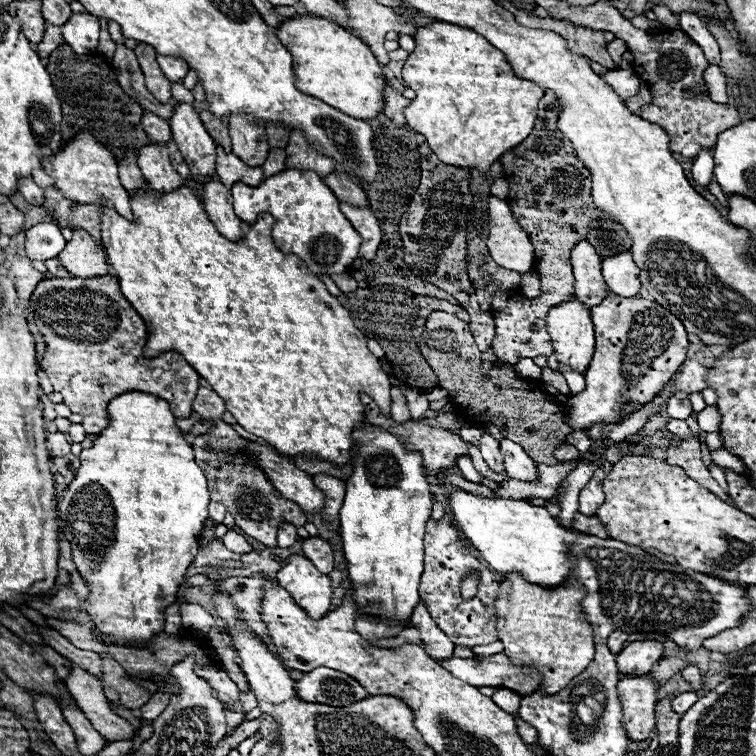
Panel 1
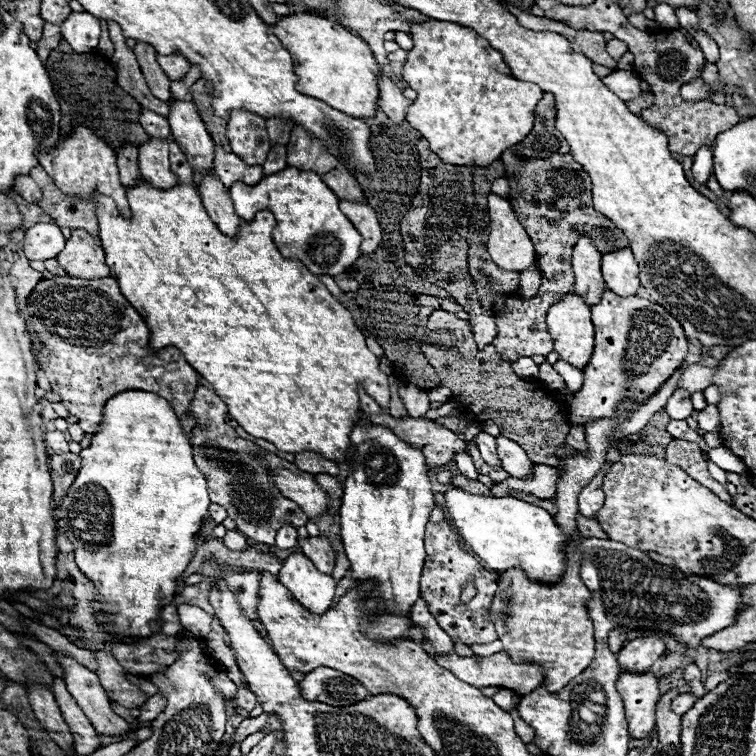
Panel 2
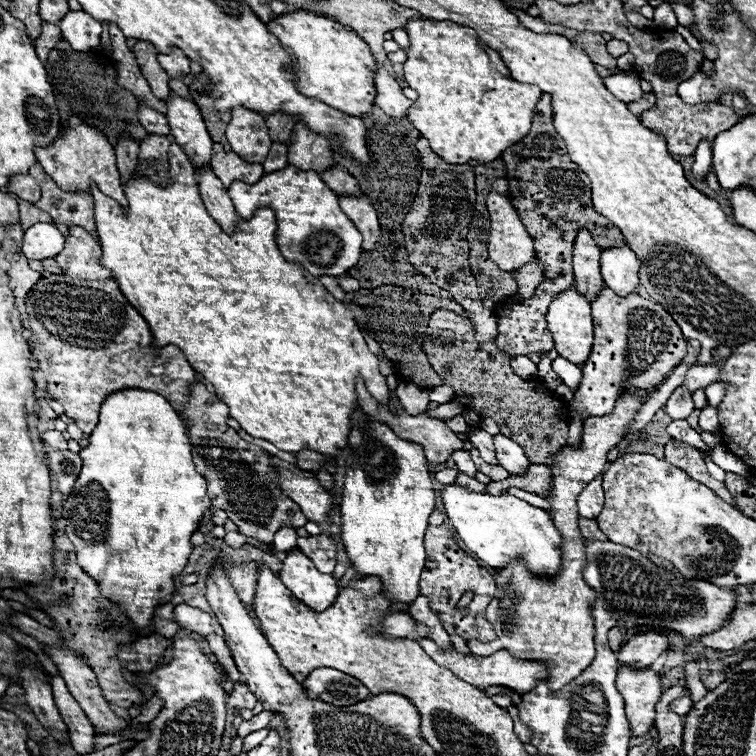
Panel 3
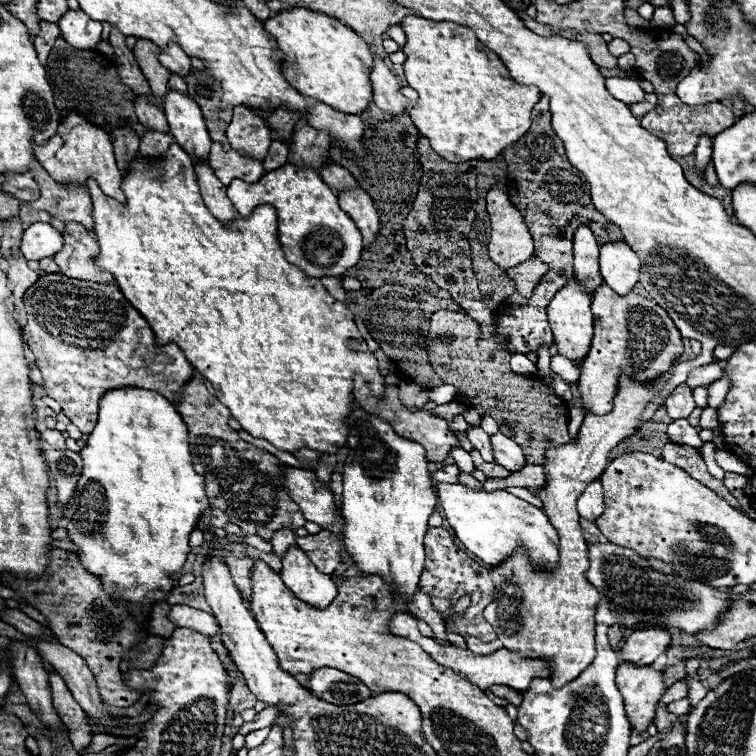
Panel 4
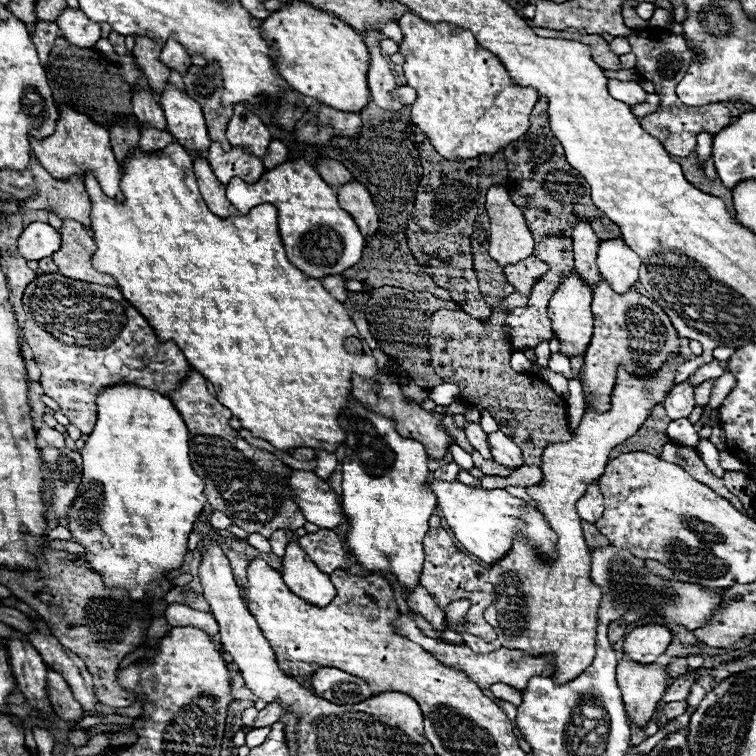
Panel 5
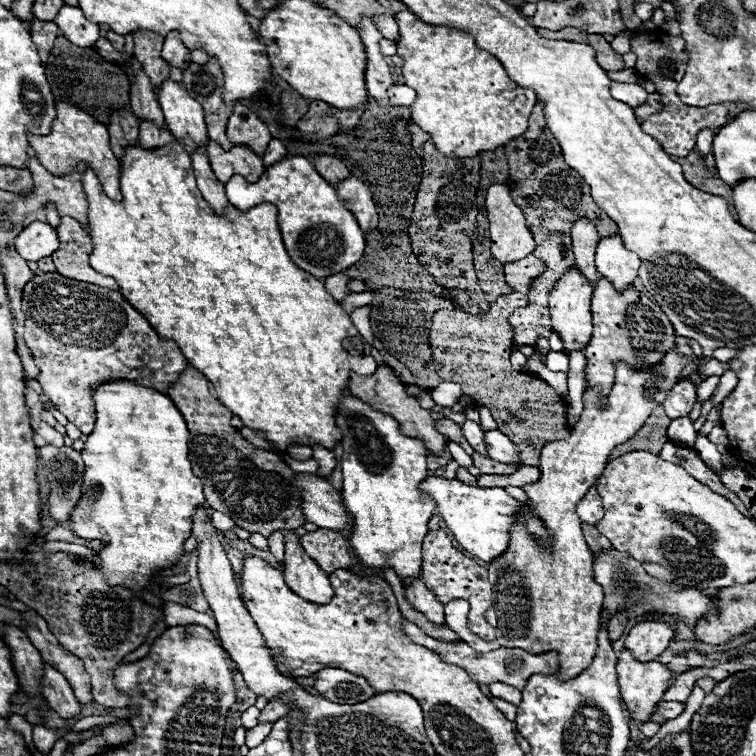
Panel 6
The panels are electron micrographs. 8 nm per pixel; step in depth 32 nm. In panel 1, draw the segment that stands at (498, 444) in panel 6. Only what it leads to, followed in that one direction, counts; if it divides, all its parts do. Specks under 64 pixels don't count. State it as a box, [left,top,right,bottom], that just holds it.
[500,440,538,482]

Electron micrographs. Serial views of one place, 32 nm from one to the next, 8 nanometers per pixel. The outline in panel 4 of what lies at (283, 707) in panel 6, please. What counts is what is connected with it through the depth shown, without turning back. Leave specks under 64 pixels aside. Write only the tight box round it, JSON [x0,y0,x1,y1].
[240,708,280,734]

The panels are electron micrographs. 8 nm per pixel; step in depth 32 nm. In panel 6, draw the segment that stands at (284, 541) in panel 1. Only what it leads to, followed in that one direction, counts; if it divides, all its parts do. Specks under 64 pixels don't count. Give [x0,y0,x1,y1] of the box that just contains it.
[268,530,284,562]

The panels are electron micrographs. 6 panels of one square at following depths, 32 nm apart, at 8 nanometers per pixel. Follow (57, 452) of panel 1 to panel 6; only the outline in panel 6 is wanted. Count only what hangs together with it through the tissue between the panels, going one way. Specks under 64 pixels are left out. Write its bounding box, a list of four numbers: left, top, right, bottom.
[36,422,64,446]

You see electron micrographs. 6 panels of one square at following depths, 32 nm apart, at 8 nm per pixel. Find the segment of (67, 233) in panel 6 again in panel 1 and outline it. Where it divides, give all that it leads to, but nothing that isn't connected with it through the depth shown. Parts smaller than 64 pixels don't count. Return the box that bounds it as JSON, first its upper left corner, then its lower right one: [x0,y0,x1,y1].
[58,230,108,278]

